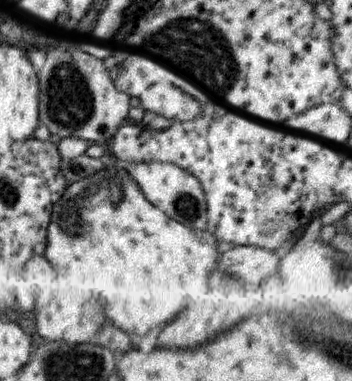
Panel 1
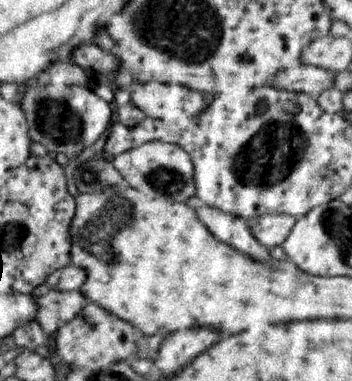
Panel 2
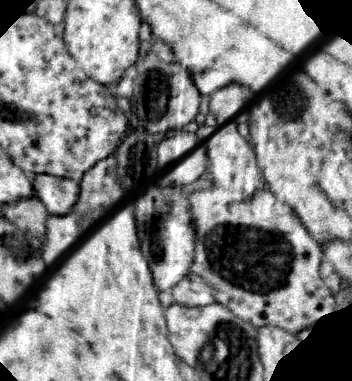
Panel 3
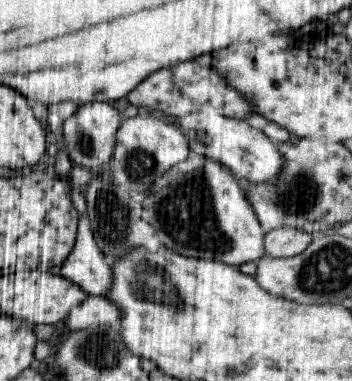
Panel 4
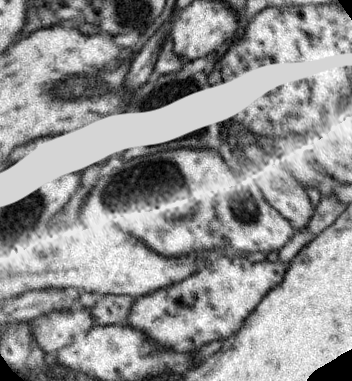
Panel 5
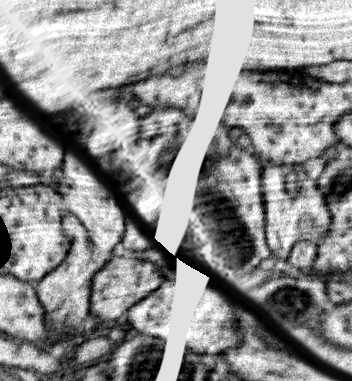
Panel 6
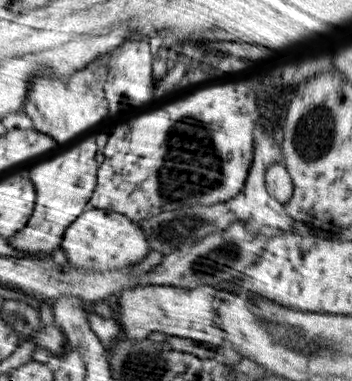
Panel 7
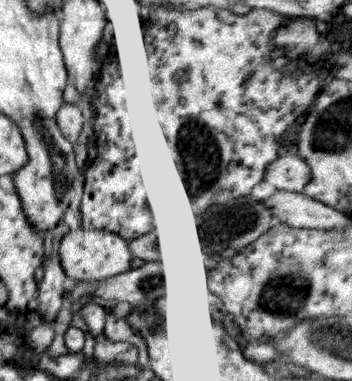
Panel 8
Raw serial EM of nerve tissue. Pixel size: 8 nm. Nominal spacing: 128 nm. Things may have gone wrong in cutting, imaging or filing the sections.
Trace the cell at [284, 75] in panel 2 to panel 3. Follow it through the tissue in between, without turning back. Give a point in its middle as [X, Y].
[349, 262]

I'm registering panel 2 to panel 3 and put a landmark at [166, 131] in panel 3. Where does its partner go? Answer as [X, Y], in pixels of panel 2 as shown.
[103, 144]

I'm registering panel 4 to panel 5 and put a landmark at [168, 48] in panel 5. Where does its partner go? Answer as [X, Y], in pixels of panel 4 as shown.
[108, 299]

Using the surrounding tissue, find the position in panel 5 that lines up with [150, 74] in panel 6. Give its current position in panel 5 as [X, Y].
[276, 301]

